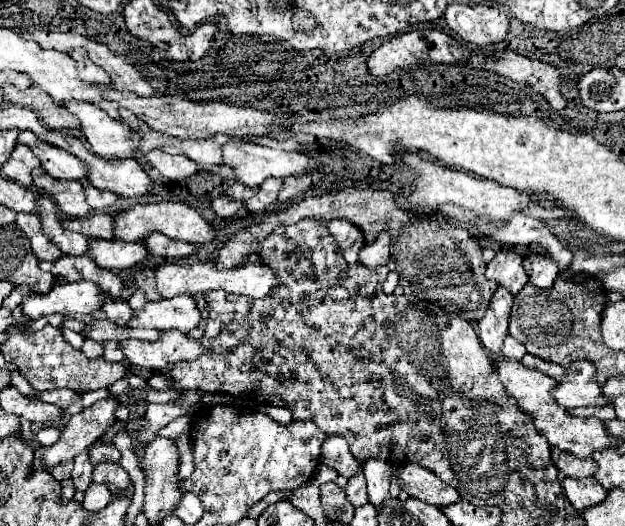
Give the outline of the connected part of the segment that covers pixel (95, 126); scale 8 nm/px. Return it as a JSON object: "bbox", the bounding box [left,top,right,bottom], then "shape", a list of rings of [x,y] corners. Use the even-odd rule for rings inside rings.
{"bbox":[63,102,139,160],"shape":[[[67,102],[63,106],[81,120],[83,136],[93,154],[105,160],[135,158],[135,142],[139,142],[139,134],[135,134],[123,122],[109,118],[105,110],[89,102]]]}

